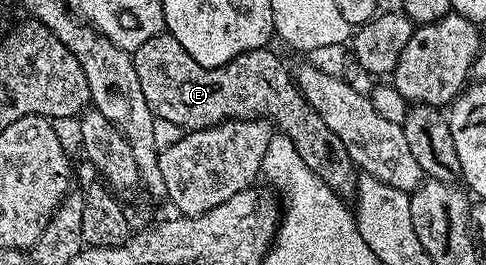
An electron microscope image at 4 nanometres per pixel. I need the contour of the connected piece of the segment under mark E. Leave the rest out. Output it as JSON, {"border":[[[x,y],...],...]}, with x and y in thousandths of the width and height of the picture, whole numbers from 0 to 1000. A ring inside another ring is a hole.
{"border":[[[331,125],[309,140],[309,155],[298,155],[282,192],[270,196],[276,230],[276,260],[284,260],[284,306],[292,321],[292,355],[300,362],[300,396],[309,396],[315,434],[325,449],[358,457],[358,472],[377,487],[381,498],[405,494],[418,479],[436,479],[442,464],[457,464],[463,449],[488,442],[541,442],[560,468],[574,506],[593,521],[605,547],[613,592],[679,713],[702,743],[716,743],[733,717],[737,687],[737,645],[728,626],[720,577],[712,577],[712,547],[683,491],[671,487],[663,442],[642,415],[626,385],[626,362],[611,336],[605,309],[603,272],[593,268],[593,253],[560,196],[551,177],[533,177],[521,192],[498,200],[481,215],[465,245],[455,253],[418,253],[366,170],[358,136]]]}

